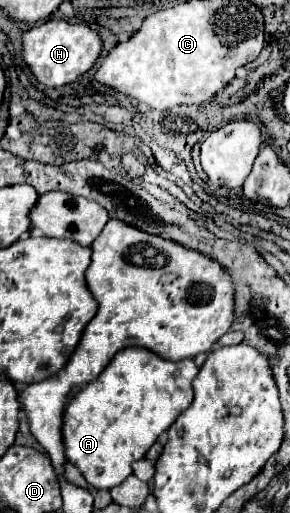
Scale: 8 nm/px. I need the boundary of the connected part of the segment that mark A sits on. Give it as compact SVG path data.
M128 347L124 351L118 351L112 363L108 363L108 367L100 373L100 377L88 383L76 397L72 397L64 411L62 433L68 461L74 463L86 477L86 481L96 489L112 489L120 485L128 475L132 475L132 463L142 459L158 441L158 437L168 431L176 417L190 407L194 399L192 381L196 379L196 375L198 367L192 359L172 363L144 347Z

